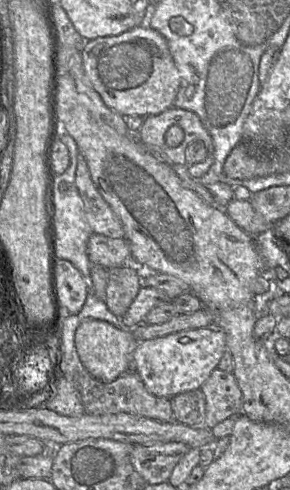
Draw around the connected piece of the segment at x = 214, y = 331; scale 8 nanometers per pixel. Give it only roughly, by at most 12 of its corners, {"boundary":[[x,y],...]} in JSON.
{"boundary":[[220,328],[139,342],[131,370],[151,394],[200,389],[226,350]]}

